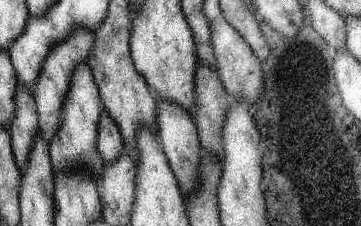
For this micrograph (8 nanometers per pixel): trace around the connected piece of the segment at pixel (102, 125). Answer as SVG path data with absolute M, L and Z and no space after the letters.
M101 110L101 116L97 120L97 134L95 136L95 150L104 163L115 162L125 151L119 128L105 114L105 110Z

